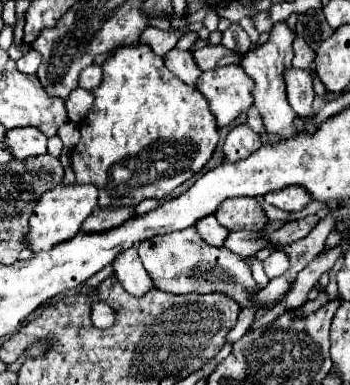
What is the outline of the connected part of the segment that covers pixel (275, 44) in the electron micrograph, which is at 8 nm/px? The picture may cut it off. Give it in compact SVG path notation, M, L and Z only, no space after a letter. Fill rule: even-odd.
M279 21L273 25L273 31L269 33L269 39L263 45L257 45L253 49L249 49L249 53L245 53L241 67L247 71L247 75L255 81L253 87L253 97L255 97L255 107L263 117L265 129L269 133L269 143L277 143L283 139L289 139L293 135L297 135L297 129L293 127L293 119L295 119L295 111L291 109L291 105L287 103L285 97L285 81L283 81L283 69L291 65L293 59L293 39L295 33L289 29L287 21Z

